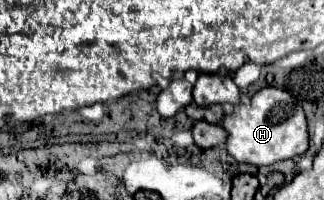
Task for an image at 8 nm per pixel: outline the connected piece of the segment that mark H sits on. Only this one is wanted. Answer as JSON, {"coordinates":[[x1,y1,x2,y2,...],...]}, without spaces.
{"coordinates":[[262,87,252,96,250,105,236,105,230,115,224,115,220,125,228,133,228,153,240,163,250,163,256,167,272,165,276,161,298,157,308,149,304,109,288,91,278,87]]}

